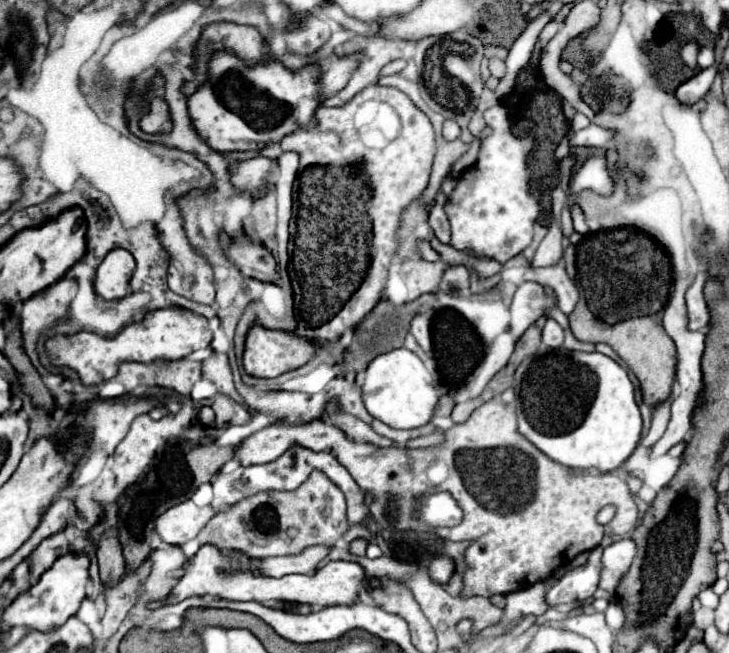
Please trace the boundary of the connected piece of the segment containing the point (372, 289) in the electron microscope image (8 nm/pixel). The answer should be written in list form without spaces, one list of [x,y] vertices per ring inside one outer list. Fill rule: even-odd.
[[[382,85],[366,87],[342,107],[324,107],[324,105],[318,107],[316,119],[318,119],[318,127],[300,129],[282,139],[282,151],[298,153],[300,167],[302,167],[298,175],[298,195],[296,195],[298,217],[296,217],[296,237],[294,237],[294,253],[292,253],[292,267],[290,267],[296,329],[272,331],[258,323],[254,323],[248,329],[242,365],[244,371],[252,377],[266,379],[266,377],[278,377],[282,373],[294,371],[306,365],[316,355],[318,347],[336,341],[344,331],[354,329],[358,323],[364,321],[364,317],[380,301],[384,285],[388,281],[388,269],[398,249],[398,229],[402,223],[402,213],[404,209],[410,207],[414,199],[418,199],[424,193],[430,179],[430,165],[436,153],[432,123],[410,101],[410,97],[400,93],[398,89],[382,87]],[[388,105],[396,109],[402,127],[390,127],[390,119],[392,123],[396,121]]]

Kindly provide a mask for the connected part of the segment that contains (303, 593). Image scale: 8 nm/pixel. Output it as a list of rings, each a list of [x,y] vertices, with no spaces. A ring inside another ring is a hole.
[[[202,545],[198,553],[188,559],[188,563],[182,567],[182,577],[172,587],[168,599],[162,601],[150,601],[148,609],[158,609],[166,603],[178,603],[186,597],[194,595],[218,595],[222,599],[230,601],[290,601],[290,603],[308,603],[308,605],[350,605],[356,597],[360,587],[366,587],[366,575],[364,569],[358,563],[352,561],[330,561],[324,569],[316,571],[314,575],[286,575],[282,579],[270,579],[270,577],[256,577],[246,567],[250,563],[248,557],[240,553],[224,555],[214,545]],[[232,561],[238,563],[238,569],[232,569]]]

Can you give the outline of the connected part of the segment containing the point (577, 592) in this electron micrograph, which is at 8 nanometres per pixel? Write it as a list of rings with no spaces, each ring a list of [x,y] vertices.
[[[594,547],[584,565],[566,571],[558,579],[552,577],[546,579],[546,583],[550,583],[550,589],[544,597],[546,605],[554,607],[562,603],[590,599],[600,583],[600,573],[602,573],[602,547]]]

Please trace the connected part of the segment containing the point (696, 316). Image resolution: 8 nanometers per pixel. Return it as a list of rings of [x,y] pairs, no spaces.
[[[698,273],[694,283],[686,291],[686,307],[688,307],[688,329],[702,331],[710,323],[710,313],[704,301],[702,287],[706,283],[706,273]]]

